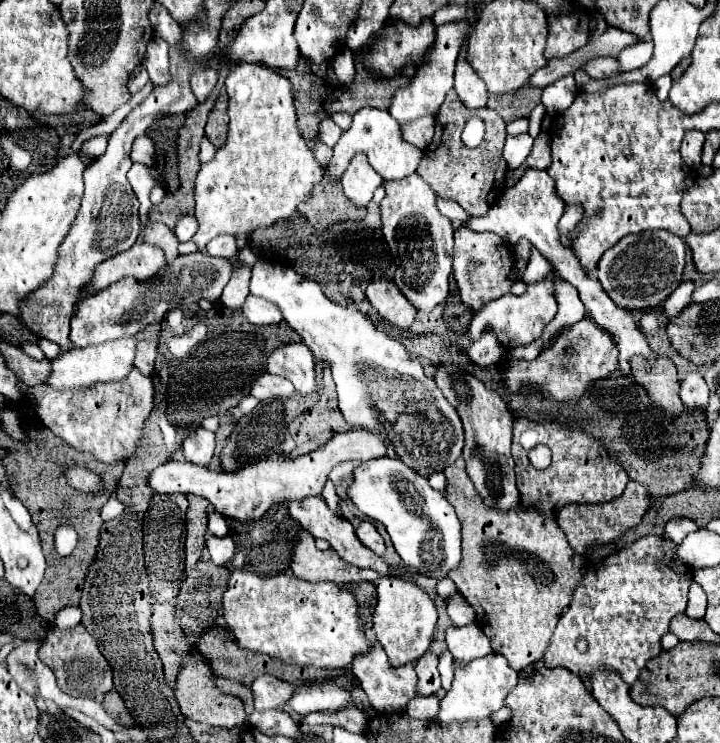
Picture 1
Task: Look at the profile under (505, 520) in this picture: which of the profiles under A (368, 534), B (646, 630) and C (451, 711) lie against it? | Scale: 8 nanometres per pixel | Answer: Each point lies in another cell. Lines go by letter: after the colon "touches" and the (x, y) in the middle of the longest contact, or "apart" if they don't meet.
A: apart
B: touches (565, 610)
C: touches (506, 660)

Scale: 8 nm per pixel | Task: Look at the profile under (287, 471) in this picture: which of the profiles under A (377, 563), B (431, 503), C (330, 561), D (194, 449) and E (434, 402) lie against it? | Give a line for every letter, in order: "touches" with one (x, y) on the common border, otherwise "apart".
A: touches (303, 498)
B: touches (370, 458)
C: apart
D: touches (191, 462)
E: touches (370, 432)

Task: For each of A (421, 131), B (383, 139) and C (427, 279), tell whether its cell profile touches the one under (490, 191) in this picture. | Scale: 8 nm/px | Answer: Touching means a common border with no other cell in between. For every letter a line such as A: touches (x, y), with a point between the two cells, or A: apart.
A: touches (433, 132)
B: touches (420, 161)
C: touches (427, 182)

